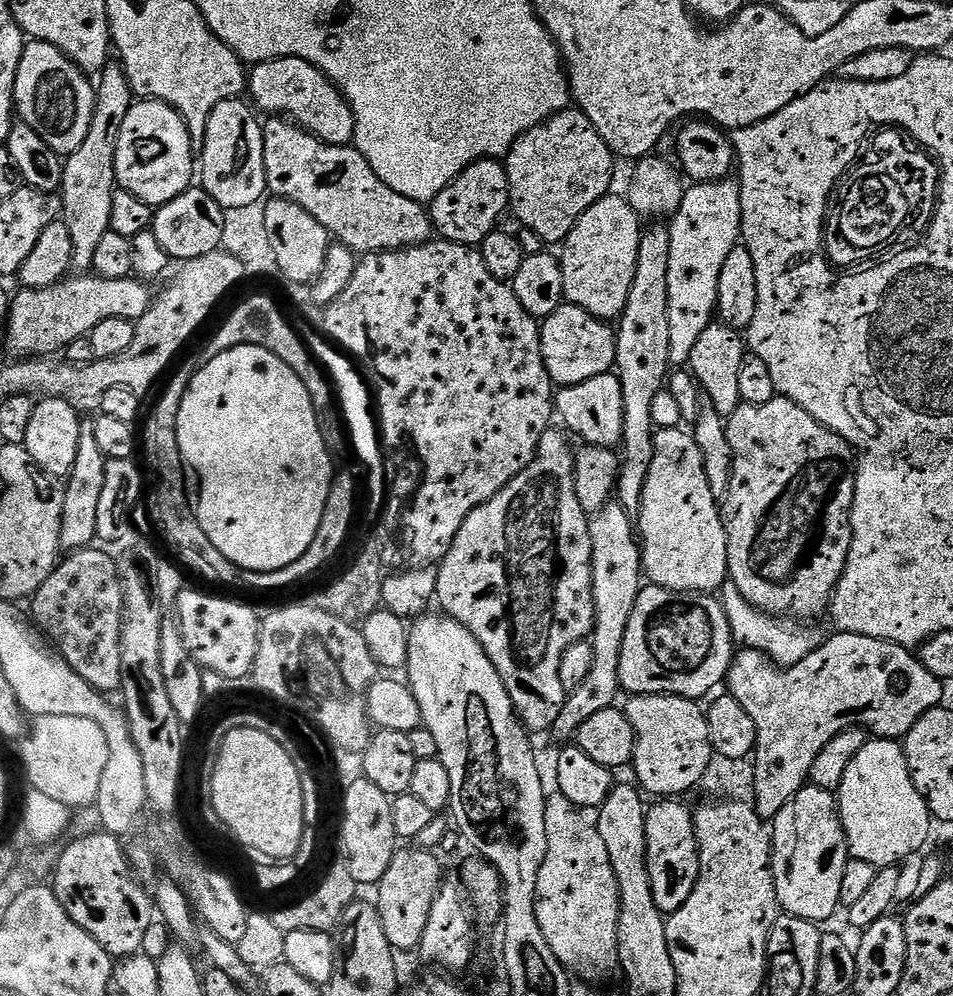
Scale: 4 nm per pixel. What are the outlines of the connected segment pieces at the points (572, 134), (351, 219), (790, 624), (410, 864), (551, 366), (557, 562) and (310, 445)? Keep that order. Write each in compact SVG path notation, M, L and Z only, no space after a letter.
M565 110L557 112L549 120L543 120L529 132L524 132L516 139L514 146L508 151L506 167L508 169L508 199L511 215L516 215L523 227L534 230L538 238L542 238L545 245L559 245L574 230L578 218L594 206L603 196L609 195L612 188L612 171L617 161L614 159L610 146L594 130L594 122L586 118L586 114L579 110Z
M280 114L265 119L262 127L268 192L302 206L306 214L314 214L339 243L357 254L367 254L413 248L433 239L429 209L390 190L354 146L328 144Z
M731 580L725 581L720 589L720 601L730 622L733 643L739 647L758 649L781 667L796 665L814 652L820 643L814 631L800 625L803 623L787 617L771 616L753 607L746 602L738 586Z
M397 847L386 874L382 874L379 884L375 885L374 903L380 915L382 930L386 930L386 938L390 938L393 949L415 949L419 945L430 918L430 906L440 892L442 877L439 859L441 857L435 851L426 848Z
M567 302L560 304L558 310L554 310L554 314L547 316L540 324L540 345L542 362L546 362L546 370L556 386L581 384L590 378L607 376L616 367L616 328L611 323L599 320L594 314Z
M549 430L542 434L538 450L534 458L506 487L490 502L480 504L462 522L462 530L454 538L450 550L438 564L438 586L436 587L436 600L441 604L443 611L452 619L457 620L486 650L490 662L498 670L498 674L504 680L506 690L512 699L512 706L519 716L521 724L529 733L547 733L558 722L558 714L562 714L562 706L566 699L566 693L562 686L562 678L558 678L558 666L562 666L562 654L574 642L586 640L591 637L592 627L596 625L596 607L594 606L594 590L592 589L592 543L590 542L590 517L578 506L578 494L574 494L574 458L572 457L573 445L568 445L569 437L563 431Z
M235 344L230 350L218 354L212 360L204 360L197 367L188 383L188 390L184 393L180 409L178 410L178 446L185 465L191 475L200 479L200 493L194 496L194 511L196 521L206 530L206 538L226 554L226 558L237 569L244 572L278 571L290 562L295 562L310 548L310 531L316 528L316 519L319 519L318 506L324 505L326 491L326 457L318 446L316 433L316 419L310 414L310 394L306 394L306 386L302 386L302 378L282 362L270 350L261 344Z

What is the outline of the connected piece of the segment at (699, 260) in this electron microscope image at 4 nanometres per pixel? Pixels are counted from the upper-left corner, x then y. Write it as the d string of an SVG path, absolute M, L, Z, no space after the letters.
M725 178L709 184L693 183L691 187L670 220L670 274L666 274L666 286L670 286L670 358L676 366L688 364L702 330L714 322L722 266L730 250L742 240L739 183Z

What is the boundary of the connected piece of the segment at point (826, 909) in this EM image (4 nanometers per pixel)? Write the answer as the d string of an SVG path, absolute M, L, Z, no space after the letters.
M805 786L799 794L770 821L772 833L772 873L776 887L776 903L789 916L806 918L813 922L828 920L841 907L842 870L846 870L848 839L840 821L840 805L833 793Z

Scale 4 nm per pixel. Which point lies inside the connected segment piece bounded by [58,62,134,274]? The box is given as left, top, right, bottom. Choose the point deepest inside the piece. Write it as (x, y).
(88, 185)

